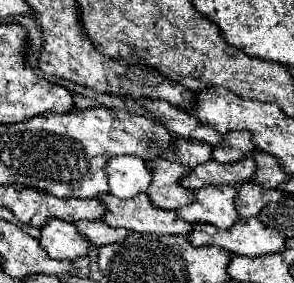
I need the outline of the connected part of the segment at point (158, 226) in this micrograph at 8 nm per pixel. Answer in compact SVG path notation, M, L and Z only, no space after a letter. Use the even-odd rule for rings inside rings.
M139 193L131 199L117 199L113 195L99 197L105 205L103 219L109 227L123 227L137 233L155 235L187 235L191 233L191 223L179 221L175 211L163 211L153 207L147 193Z

